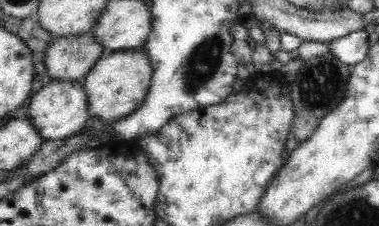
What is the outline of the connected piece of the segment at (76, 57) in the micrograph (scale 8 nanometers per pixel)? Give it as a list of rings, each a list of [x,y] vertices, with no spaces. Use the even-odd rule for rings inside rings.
[[[92,32],[67,38],[53,37],[44,56],[47,74],[52,81],[83,81],[88,71],[106,52],[92,37]]]

